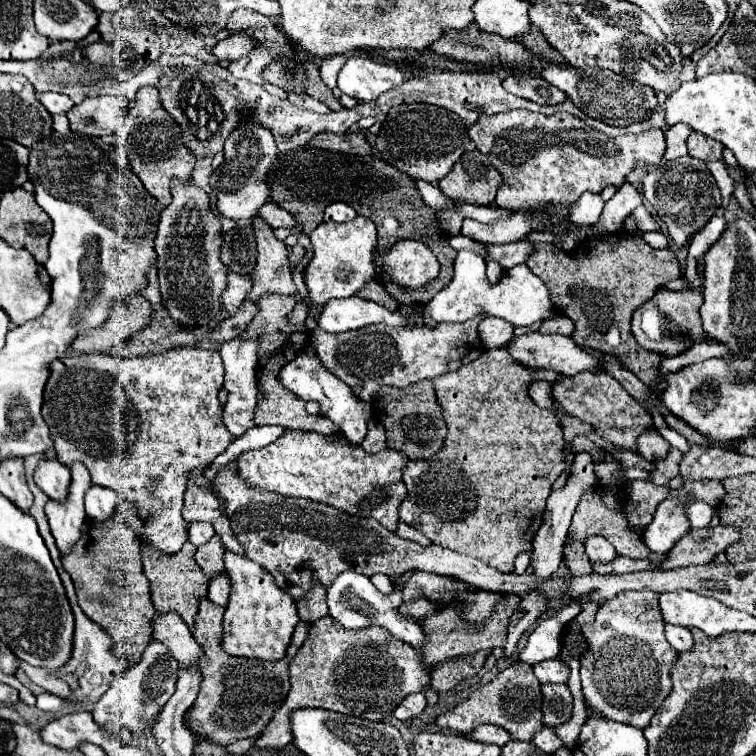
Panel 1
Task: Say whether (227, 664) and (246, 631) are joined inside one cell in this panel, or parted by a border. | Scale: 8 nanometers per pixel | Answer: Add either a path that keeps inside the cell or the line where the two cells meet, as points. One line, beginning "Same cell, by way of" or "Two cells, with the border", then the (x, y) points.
Two cells, with the border (225, 608), (221, 645), (229, 655), (234, 655), (235, 657), (246, 657), (263, 661), (280, 661), (286, 655), (293, 631), (300, 620)

